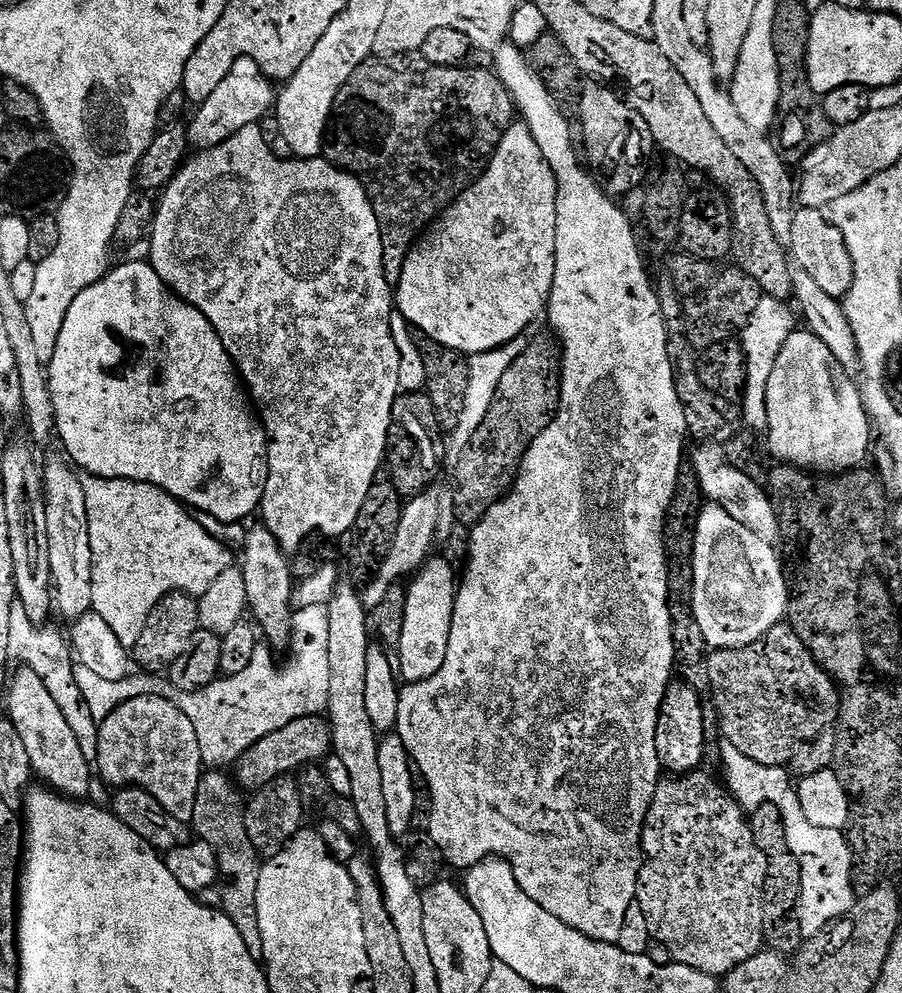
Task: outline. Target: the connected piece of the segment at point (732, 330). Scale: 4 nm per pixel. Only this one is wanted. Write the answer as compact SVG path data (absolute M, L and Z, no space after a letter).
M739 270L721 271L705 292L689 295L683 301L682 325L688 331L689 342L696 350L703 350L739 337L764 296L764 291L758 282L754 282L754 278L750 278L750 274Z

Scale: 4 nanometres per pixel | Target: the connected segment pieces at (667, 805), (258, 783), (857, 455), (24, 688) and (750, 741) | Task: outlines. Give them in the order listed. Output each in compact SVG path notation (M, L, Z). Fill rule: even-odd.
M705 770L683 773L679 778L664 778L656 786L650 810L644 823L644 839L642 841L643 864L640 870L640 885L636 888L636 903L642 906L648 922L648 931L652 933L655 943L665 944L673 961L685 964L707 976L723 977L734 966L742 966L746 958L754 958L765 947L764 939L764 883L768 877L768 857L764 849L758 846L756 835L752 833L752 825L746 812L741 808L728 788L720 784Z
M323 715L303 716L266 738L258 738L234 765L234 780L245 793L251 794L262 786L270 786L274 778L292 776L301 768L323 761L332 752L332 725ZM236 771L236 772L235 772ZM244 788L245 789L244 789Z
M809 330L792 331L774 362L774 370L770 374L766 390L766 439L769 453L788 466L810 466L811 471L816 474L839 474L861 467L868 456L874 428L865 408L865 397L858 384L856 389L852 379L850 373L834 358L825 342L820 341Z
M27 666L21 667L21 672L11 677L8 700L7 719L11 720L22 734L22 742L26 745L26 754L30 754L32 771L40 776L45 785L54 792L59 792L65 798L84 798L92 788L93 765L82 754L82 746L78 746L78 738L74 738L72 722L60 709L60 704L54 702L54 694L46 688L46 682L39 674Z
M781 622L774 625L761 640L756 640L753 644L747 644L741 648L717 648L707 657L706 663L708 666L710 693L712 692L713 698L716 699L716 712L720 715L720 728L724 731L724 735L722 735L723 739L733 743L742 754L746 754L747 758L753 759L756 763L761 763L764 767L783 768L791 765L796 749L800 748L803 744L810 743L811 740L822 735L824 732L829 731L833 727L831 724L835 720L837 723L838 717L841 715L841 689L838 687L836 681L828 675L828 671L812 657L812 651L805 646L802 638L792 629L791 623Z

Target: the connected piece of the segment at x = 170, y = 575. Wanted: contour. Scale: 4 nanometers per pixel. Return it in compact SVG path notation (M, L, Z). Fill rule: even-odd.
M89 475L83 477L83 482L92 551L92 607L95 615L100 615L101 622L108 627L105 629L116 636L122 646L131 650L142 635L146 618L150 618L154 606L158 606L166 594L188 592L199 598L212 585L214 578L218 578L218 574L233 567L231 554L224 549L223 542L214 537L222 537L238 548L246 541L247 527L240 522L224 524L213 515L202 514L199 519L206 528L204 529L185 505L153 484L139 484L133 480L107 480L101 476Z

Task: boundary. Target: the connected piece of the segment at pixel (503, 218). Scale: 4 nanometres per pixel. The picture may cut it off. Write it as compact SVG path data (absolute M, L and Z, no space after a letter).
M514 122L508 127L504 141L488 163L488 168L475 180L464 193L448 208L440 213L438 219L421 235L412 248L412 253L406 258L406 266L402 266L400 281L394 285L394 304L400 312L420 332L425 332L432 340L441 344L441 349L457 354L467 354L469 357L479 356L482 352L492 352L512 340L520 340L523 332L541 319L542 313L548 307L548 296L552 292L552 283L556 273L556 227L559 224L559 212L556 200L560 197L560 188L556 184L556 174L546 162L531 129L523 122Z

